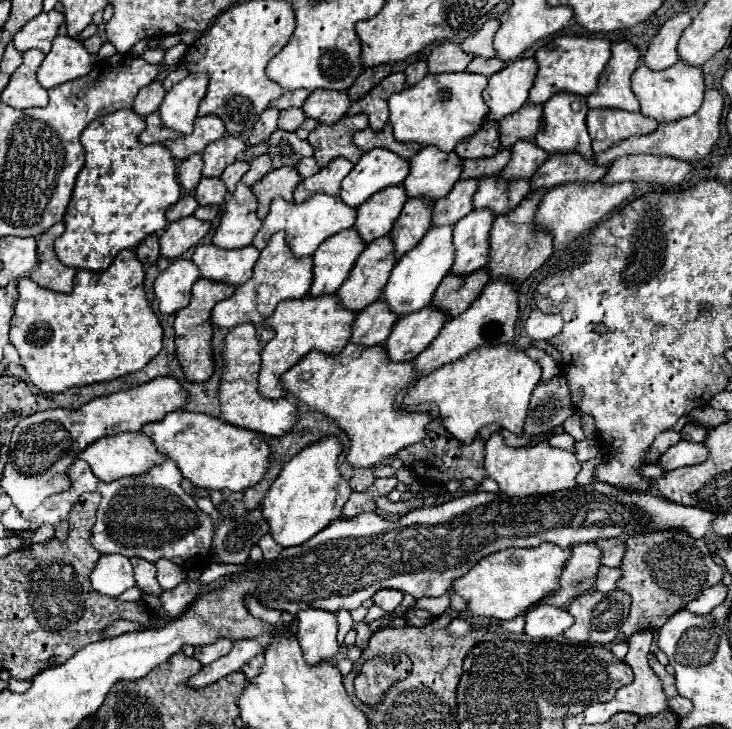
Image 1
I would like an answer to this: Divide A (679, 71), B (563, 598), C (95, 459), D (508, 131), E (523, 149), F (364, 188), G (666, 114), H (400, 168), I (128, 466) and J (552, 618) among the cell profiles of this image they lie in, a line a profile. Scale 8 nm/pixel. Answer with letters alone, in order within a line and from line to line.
A G
B
C I
D
E
F H
J

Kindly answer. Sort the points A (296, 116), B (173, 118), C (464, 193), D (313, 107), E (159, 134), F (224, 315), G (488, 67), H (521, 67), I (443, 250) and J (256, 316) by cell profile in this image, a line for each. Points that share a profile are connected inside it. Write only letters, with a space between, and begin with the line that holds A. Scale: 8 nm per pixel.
A
B
C
D
E
F J
G
H
I

